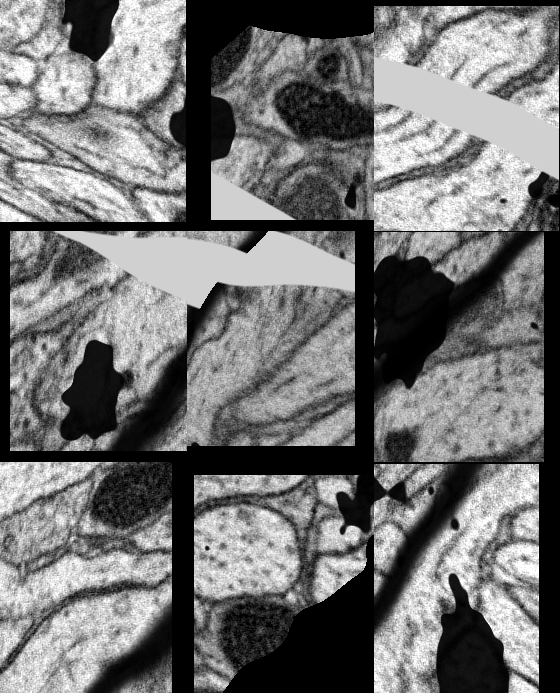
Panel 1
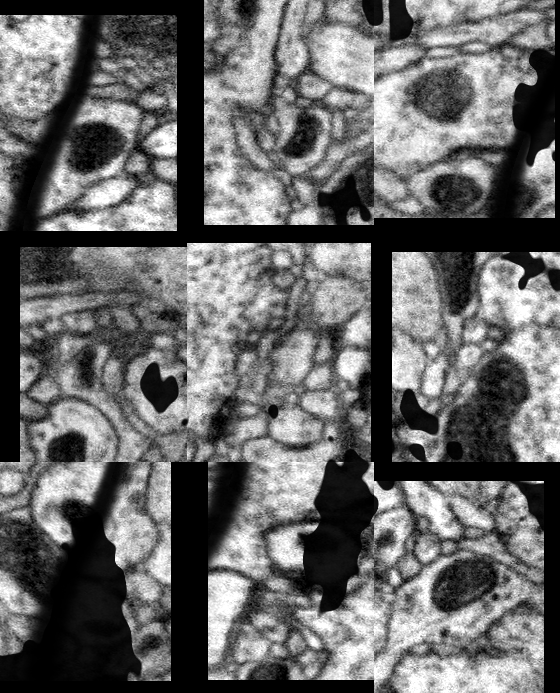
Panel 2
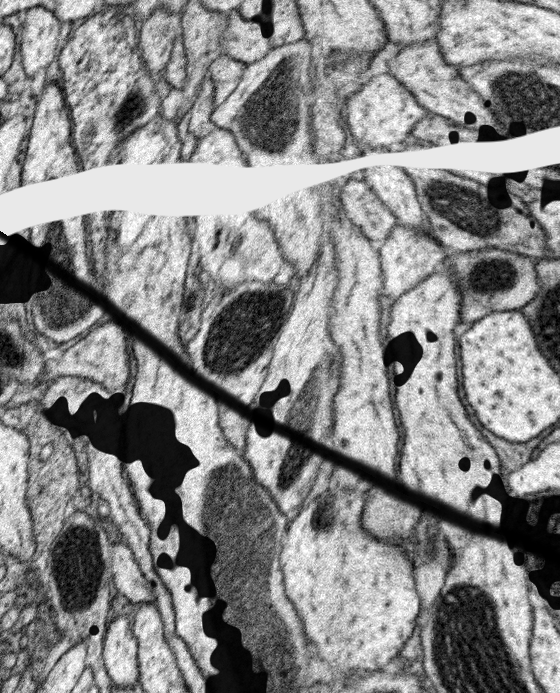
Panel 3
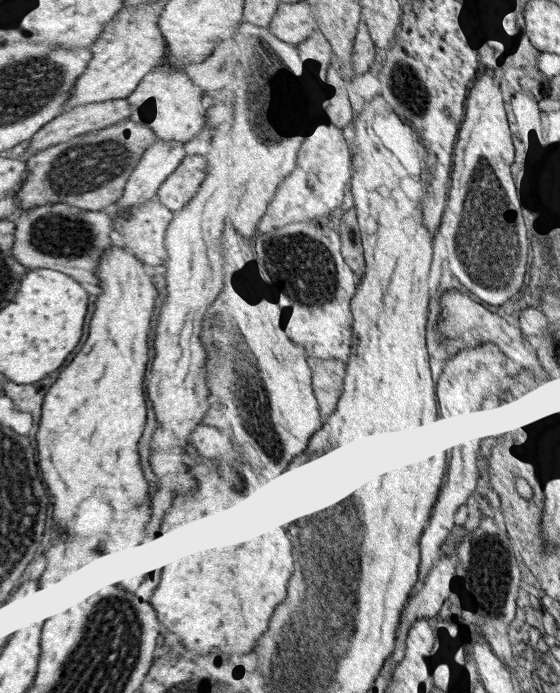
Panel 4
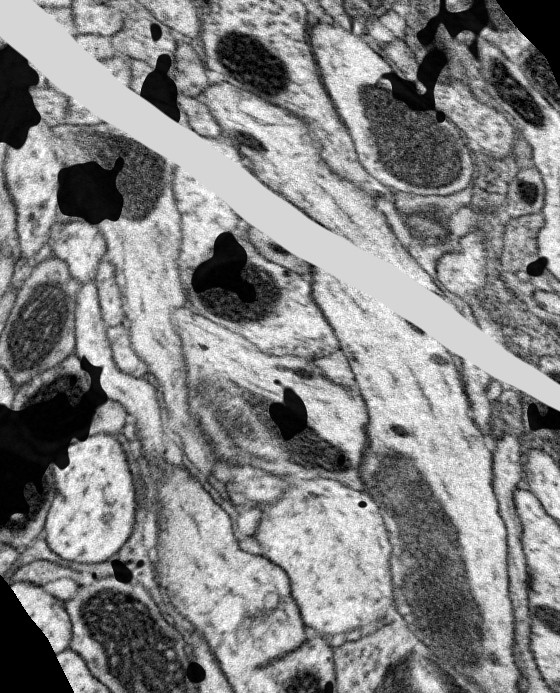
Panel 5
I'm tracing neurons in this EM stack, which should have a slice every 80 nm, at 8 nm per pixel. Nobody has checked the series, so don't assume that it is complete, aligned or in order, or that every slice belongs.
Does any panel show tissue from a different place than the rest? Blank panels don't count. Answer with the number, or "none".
2

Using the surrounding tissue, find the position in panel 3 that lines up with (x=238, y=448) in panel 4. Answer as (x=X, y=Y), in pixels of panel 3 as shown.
(x=326, y=471)

